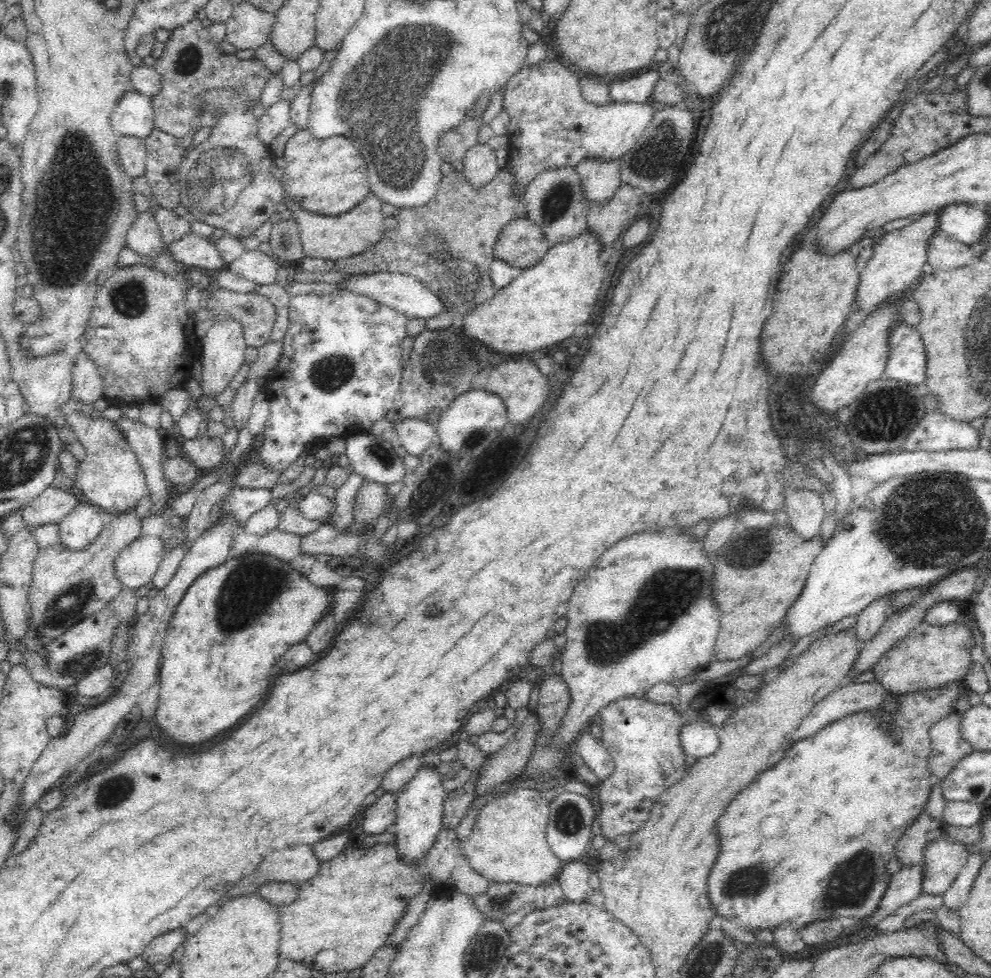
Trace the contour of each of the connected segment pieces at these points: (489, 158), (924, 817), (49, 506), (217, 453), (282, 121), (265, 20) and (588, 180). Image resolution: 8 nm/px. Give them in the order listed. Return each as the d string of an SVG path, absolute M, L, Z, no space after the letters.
M485 138L466 151L462 172L474 188L486 186L500 172L494 152Z
M926 810L908 828L902 839L896 844L895 857L903 867L910 867L923 861L924 850L940 836L943 836L945 824L932 817Z
M49 486L35 500L30 501L20 509L25 526L38 526L42 524L57 524L66 515L78 506L79 500L74 494L68 493L65 489Z
M203 430L192 440L180 438L180 443L182 456L190 459L199 469L212 469L220 465L227 453L222 438L210 439Z
M278 99L265 108L264 114L258 119L258 139L269 145L290 124L291 103Z
M241 2L233 5L233 14L226 20L226 40L238 50L258 48L266 44L271 36L274 18L252 2Z
M584 159L575 167L578 175L581 177L580 180L582 183L582 191L584 191L584 197L588 199L588 203L591 205L594 203L606 204L612 196L614 196L614 193L620 186L620 183L622 183L619 161Z

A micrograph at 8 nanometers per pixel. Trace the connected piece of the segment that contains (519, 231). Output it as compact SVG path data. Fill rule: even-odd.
M528 217L511 220L501 230L493 253L510 266L526 269L534 266L551 247L541 228Z

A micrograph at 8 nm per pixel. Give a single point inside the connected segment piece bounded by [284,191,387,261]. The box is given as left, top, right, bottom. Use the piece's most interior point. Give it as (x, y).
(334, 237)

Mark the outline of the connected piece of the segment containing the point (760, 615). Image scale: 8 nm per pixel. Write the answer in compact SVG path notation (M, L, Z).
M788 526L735 531L714 554L714 600L720 608L722 628L716 636L712 660L742 658L766 642L802 592L810 567L822 549L820 535L804 540Z

